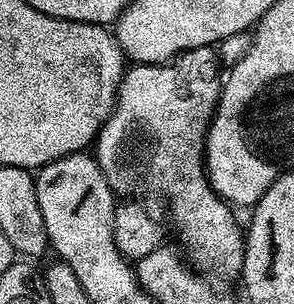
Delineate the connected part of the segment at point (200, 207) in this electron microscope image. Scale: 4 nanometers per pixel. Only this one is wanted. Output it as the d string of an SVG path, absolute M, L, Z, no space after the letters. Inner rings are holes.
M212 46L191 48L171 61L155 66L130 65L122 73L121 83L115 91L113 110L105 115L105 123L97 131L95 157L114 195L133 196L136 190L146 186L149 190L158 190L169 197L169 218L181 241L180 249L198 271L214 270L225 278L236 279L240 275L245 255L243 226L237 223L233 215L236 214L234 207L211 189L205 173L205 136L223 85L223 70L220 68L218 51Z

